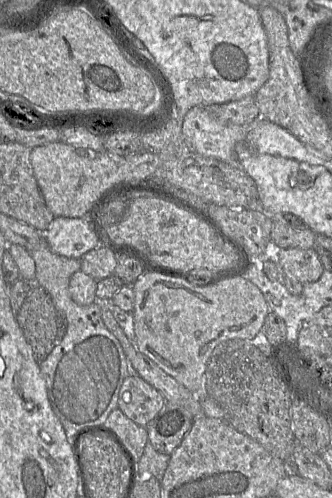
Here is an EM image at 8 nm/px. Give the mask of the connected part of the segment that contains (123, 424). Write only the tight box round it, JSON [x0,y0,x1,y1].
[103,408,148,461]

